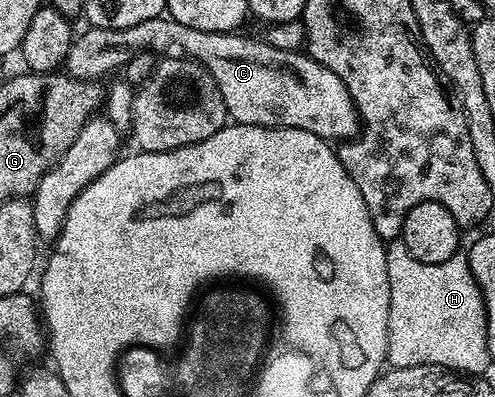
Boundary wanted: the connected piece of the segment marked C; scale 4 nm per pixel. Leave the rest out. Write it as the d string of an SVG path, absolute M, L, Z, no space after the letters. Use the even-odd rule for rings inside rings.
M158 16L157 18L149 18L145 22L137 22L137 26L129 26L128 28L97 28L94 26L87 26L87 27L84 27L84 29L85 29L84 32L81 33L80 36L78 33L78 35L76 35L74 37L74 39L72 39L71 49L69 50L69 54L67 55L67 58L65 61L66 75L71 76L75 80L93 80L96 82L102 81L104 79L102 76L108 75L107 77L110 77L112 74L115 74L115 73L110 74L110 72L115 72L118 70L118 68L119 68L119 71L126 69L127 63L130 60L132 60L133 57L136 56L139 52L151 52L152 54L155 55L156 58L166 58L169 56L182 56L186 59L197 61L197 63L200 64L202 68L204 68L205 70L209 70L209 74L213 78L213 82L217 82L217 90L221 90L221 98L223 99L223 101L225 102L225 106L227 107L228 117L230 117L230 119L232 121L234 121L234 123L248 124L249 126L265 126L266 128L292 128L293 130L309 130L309 134L317 134L317 138L321 138L322 140L325 140L328 142L346 142L346 141L355 139L355 137L358 136L358 134L359 134L359 129L361 127L361 121L359 119L359 111L355 109L355 103L353 102L351 95L349 94L345 84L343 82L341 82L341 80L339 78L337 78L337 74L333 74L333 70L329 70L328 68L322 68L322 66L320 66L320 64L318 64L318 62L316 62L316 60L312 60L310 56L304 54L302 51L290 52L289 50L277 50L277 46L269 46L267 44L266 39L259 38L259 40L254 40L254 38L251 36L239 36L240 33L238 31L210 32L209 30L193 30L193 26L185 26L181 22L177 22L176 20L173 20L170 18L164 18L163 16Z

